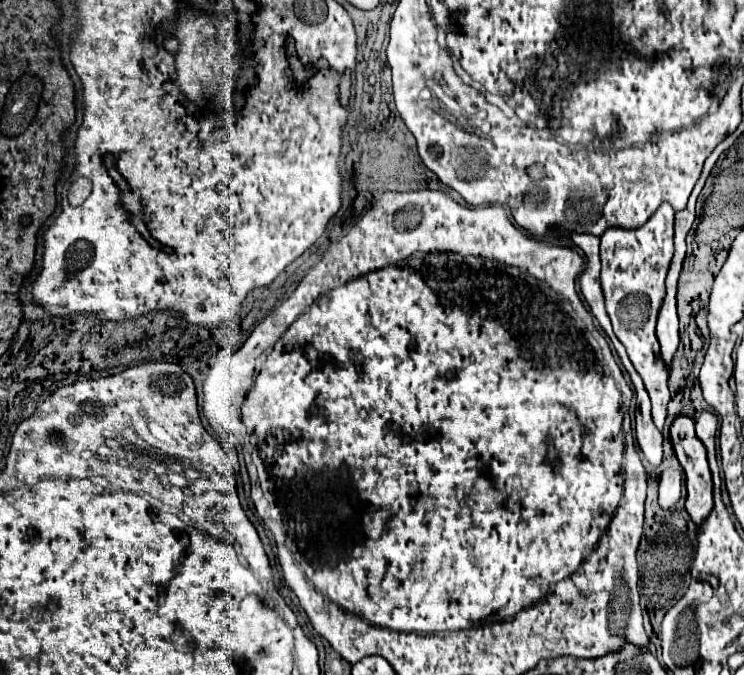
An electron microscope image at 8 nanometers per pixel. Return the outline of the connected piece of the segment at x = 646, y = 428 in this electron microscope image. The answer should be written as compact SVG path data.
M638 390L636 396L636 440L648 462L658 468L662 462L662 432L654 426L650 418L650 400L646 396L646 390Z

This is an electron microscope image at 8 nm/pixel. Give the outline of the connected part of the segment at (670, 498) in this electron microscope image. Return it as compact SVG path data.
M666 468L660 476L660 492L658 492L658 504L662 510L670 510L680 500L680 488L682 488L682 470Z

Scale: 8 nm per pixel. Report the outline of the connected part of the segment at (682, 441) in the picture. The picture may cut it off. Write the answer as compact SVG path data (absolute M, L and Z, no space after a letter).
M678 416L670 426L670 440L672 440L672 446L674 446L674 454L676 454L680 466L686 474L686 488L688 488L686 510L692 516L692 520L696 524L700 524L710 514L710 508L714 506L714 502L712 502L712 474L710 474L710 468L708 468L706 448L694 432L694 420L688 418L688 416Z

